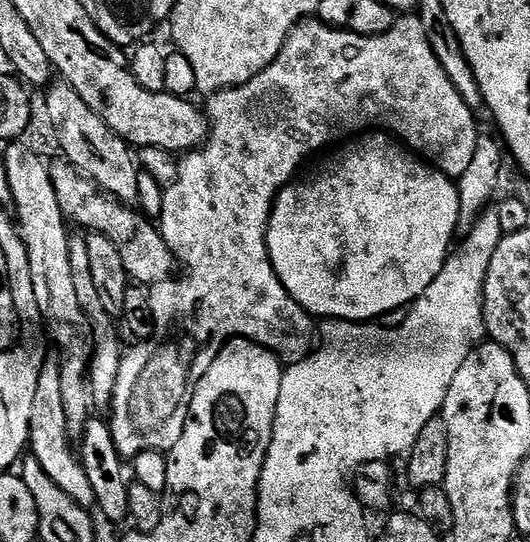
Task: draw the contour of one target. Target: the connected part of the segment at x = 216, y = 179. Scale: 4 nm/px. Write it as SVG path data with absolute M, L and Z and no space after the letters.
M312 16L306 20L300 20L291 30L291 34L285 40L283 46L278 47L279 54L270 59L263 67L262 72L250 78L245 84L240 86L230 86L228 90L220 90L218 94L210 95L208 106L205 106L205 113L209 123L209 133L206 142L202 146L184 153L179 164L179 175L172 186L164 189L164 210L157 225L159 231L163 233L165 244L175 254L175 261L180 267L187 269L184 278L176 277L174 280L157 282L150 287L152 302L152 320L155 326L155 334L145 342L143 351L136 358L128 357L123 363L123 368L119 372L119 381L116 383L117 399L123 406L127 406L129 414L127 416L117 416L111 420L111 430L114 442L120 455L127 460L134 459L141 451L158 450L160 452L170 452L176 446L184 432L184 426L191 413L191 401L195 395L197 384L209 372L213 360L221 352L221 348L232 338L247 338L250 342L256 342L258 346L264 346L266 350L271 350L278 354L284 363L290 364L300 362L311 355L312 350L317 345L317 322L312 315L307 313L293 296L281 284L277 272L271 263L271 257L267 251L267 225L271 219L271 210L275 207L275 197L281 191L290 186L293 179L300 173L299 165L306 160L310 154L318 152L322 146L327 146L330 142L335 142L338 138L342 140L350 139L352 136L363 136L368 132L375 132L380 126L380 131L394 136L404 146L410 148L414 153L422 156L435 169L447 175L452 180L458 180L468 171L469 164L473 161L474 152L477 151L478 138L481 129L475 123L476 111L457 92L453 80L445 72L441 60L437 60L437 52L429 44L429 36L421 24L418 16L396 17L393 28L384 34L355 34L349 28L336 28L328 26L326 22L318 17Z

